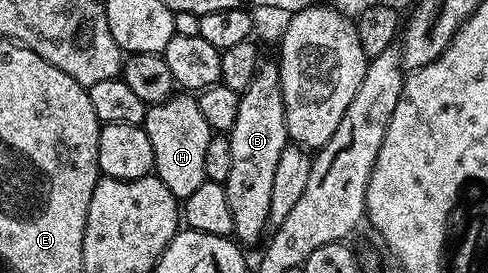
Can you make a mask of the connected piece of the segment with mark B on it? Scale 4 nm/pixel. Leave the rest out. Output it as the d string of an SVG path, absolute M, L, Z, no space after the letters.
M261 64L250 87L246 87L246 91L240 94L228 142L234 167L230 167L230 175L222 184L226 191L226 203L230 203L230 215L234 219L232 232L241 246L259 246L265 236L264 229L269 228L270 191L274 184L274 171L278 167L282 151L290 144L279 64Z

